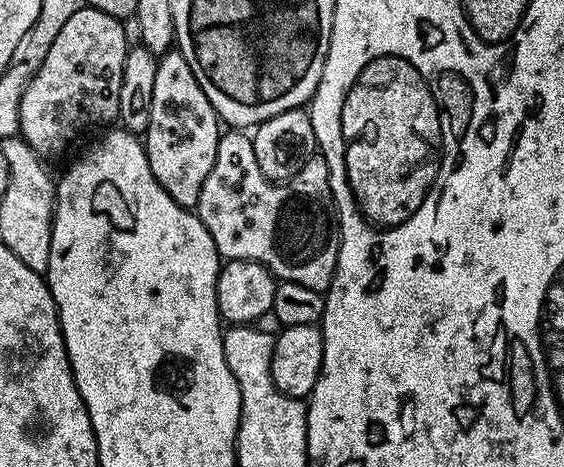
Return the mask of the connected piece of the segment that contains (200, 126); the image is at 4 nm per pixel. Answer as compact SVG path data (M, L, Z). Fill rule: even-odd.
M176 49L161 55L155 69L155 89L151 92L151 121L143 133L143 142L155 181L181 207L196 208L199 189L203 189L211 165L215 165L217 144L222 138L220 129L215 109L207 101L207 93L199 89L187 57Z

